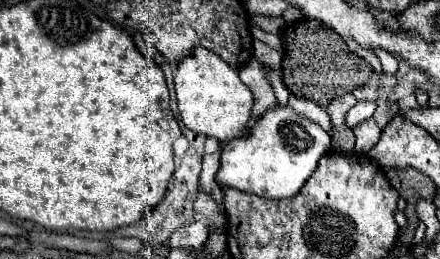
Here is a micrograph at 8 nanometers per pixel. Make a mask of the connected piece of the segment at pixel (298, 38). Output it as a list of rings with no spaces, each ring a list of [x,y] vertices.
[[[302,18],[296,24],[290,24],[284,32],[284,60],[282,60],[282,78],[286,88],[294,96],[302,96],[306,100],[312,100],[314,104],[326,108],[332,98],[338,98],[342,94],[354,92],[356,88],[362,88],[368,84],[368,80],[374,74],[370,64],[362,60],[360,56],[352,54],[344,40],[330,30],[324,22]]]

